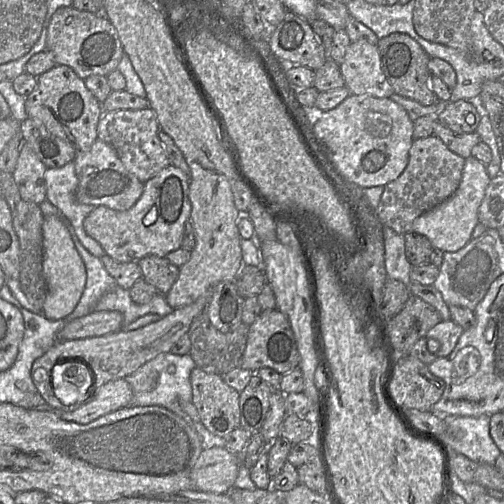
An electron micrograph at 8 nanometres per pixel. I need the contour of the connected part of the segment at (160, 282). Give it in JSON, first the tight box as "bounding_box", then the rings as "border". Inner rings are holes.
{"bounding_box":[138,256,179,295],"border":[[[147,256],[138,261],[142,278],[154,286],[159,294],[166,295],[176,281],[179,268],[166,257]]]}

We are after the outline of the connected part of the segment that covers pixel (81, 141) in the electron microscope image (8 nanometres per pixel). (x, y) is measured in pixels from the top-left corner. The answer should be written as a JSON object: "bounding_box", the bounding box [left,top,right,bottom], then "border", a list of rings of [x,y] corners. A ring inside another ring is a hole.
{"bounding_box":[25,65,105,151],"border":[[[55,65],[37,77],[35,89],[25,97],[28,117],[40,121],[52,134],[68,142],[77,151],[87,151],[97,140],[97,126],[105,113],[101,103],[85,86],[84,79],[66,65]]]}

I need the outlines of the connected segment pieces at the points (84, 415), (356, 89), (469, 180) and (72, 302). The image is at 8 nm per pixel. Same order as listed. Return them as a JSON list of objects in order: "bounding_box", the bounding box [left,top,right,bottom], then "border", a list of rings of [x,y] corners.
[{"bounding_box":[36,378,132,424],"border":[[[126,378],[112,380],[101,386],[95,396],[74,411],[55,410],[49,405],[36,409],[55,412],[61,419],[79,424],[90,423],[120,408],[131,406],[132,388]]]},{"bounding_box":[339,40,394,98],"border":[[[366,40],[351,42],[339,68],[351,94],[376,98],[390,98],[394,94],[382,70],[377,45]]]},{"bounding_box":[412,155,490,252],"border":[[[472,155],[467,157],[456,191],[448,199],[417,217],[412,223],[412,231],[425,236],[434,248],[443,252],[457,252],[472,239],[473,229],[479,223],[478,209],[490,179],[485,164]]]},{"bounding_box":[42,216,86,320],"border":[[[44,216],[42,232],[43,273],[48,285],[43,314],[49,320],[64,320],[75,310],[81,299],[86,284],[86,269],[69,230],[60,217]]]}]

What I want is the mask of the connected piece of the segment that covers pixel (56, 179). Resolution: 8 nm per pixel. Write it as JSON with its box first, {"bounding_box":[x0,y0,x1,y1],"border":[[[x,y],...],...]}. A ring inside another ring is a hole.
{"bounding_box":[45,161,105,258],"border":[[[74,161],[61,168],[47,168],[45,172],[46,198],[68,218],[74,231],[86,250],[97,258],[105,252],[101,246],[91,238],[83,227],[83,221],[95,206],[79,203],[76,199],[78,178]]]}

